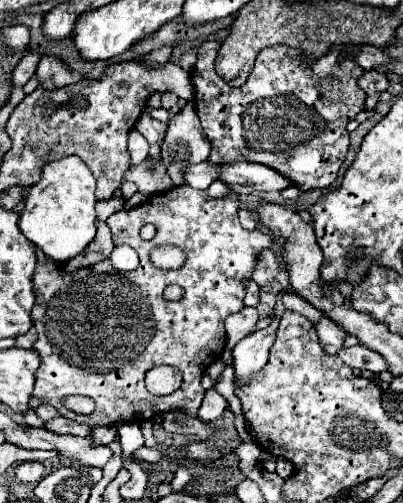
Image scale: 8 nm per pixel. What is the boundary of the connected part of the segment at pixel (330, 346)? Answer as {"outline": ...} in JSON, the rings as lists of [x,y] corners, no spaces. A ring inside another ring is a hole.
{"outline":[[[324,317],[324,321],[320,321],[316,325],[316,333],[318,333],[320,343],[322,343],[322,347],[324,347],[324,351],[328,355],[336,355],[340,351],[340,347],[344,347],[346,335],[344,335],[344,331],[340,327],[334,325],[334,321]]]}

